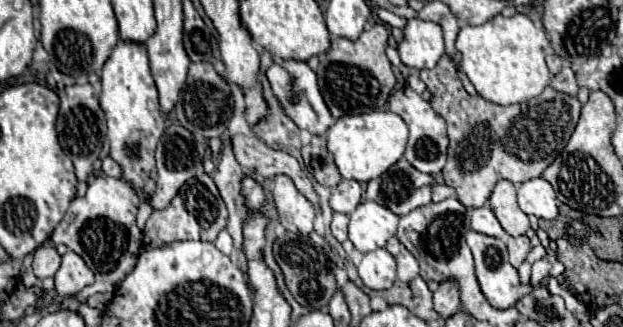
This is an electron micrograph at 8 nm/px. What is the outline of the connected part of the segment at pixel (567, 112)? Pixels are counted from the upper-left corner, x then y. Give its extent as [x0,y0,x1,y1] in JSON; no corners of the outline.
[420,57,580,209]

